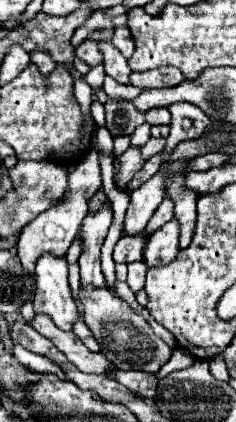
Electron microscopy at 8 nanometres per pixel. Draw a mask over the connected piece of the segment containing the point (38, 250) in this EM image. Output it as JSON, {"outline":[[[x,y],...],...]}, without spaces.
{"outline":[[[92,149],[86,157],[86,161],[78,163],[74,167],[74,171],[68,175],[68,193],[64,197],[62,203],[50,207],[48,211],[40,213],[34,221],[30,221],[24,229],[22,229],[22,235],[19,236],[17,243],[17,254],[22,261],[22,265],[26,267],[28,273],[35,271],[36,261],[44,255],[44,253],[50,253],[50,255],[56,255],[56,257],[64,257],[70,243],[74,241],[76,233],[80,231],[80,225],[82,225],[82,219],[88,215],[88,203],[90,199],[94,197],[96,191],[102,189],[102,177],[100,177],[100,163],[98,163],[98,153],[96,149]]]}

